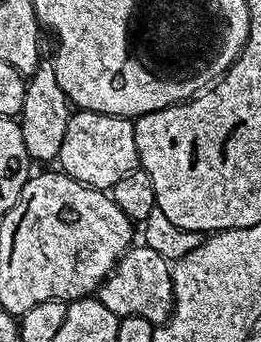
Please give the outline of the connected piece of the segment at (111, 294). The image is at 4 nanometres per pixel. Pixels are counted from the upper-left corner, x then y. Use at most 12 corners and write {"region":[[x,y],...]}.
{"region":[[133,245],[100,285],[116,316],[168,322],[169,260]]}

